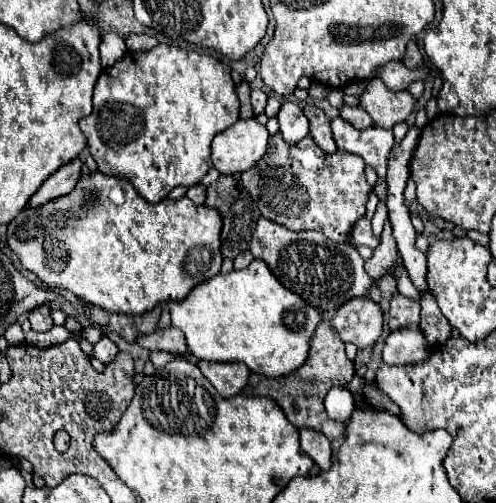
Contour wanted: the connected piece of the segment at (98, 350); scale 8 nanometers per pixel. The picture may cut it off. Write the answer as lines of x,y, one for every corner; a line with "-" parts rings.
103,337
99,343
93,345
93,357
99,359
101,363
111,363
113,357
117,355
117,345
109,339
109,337

